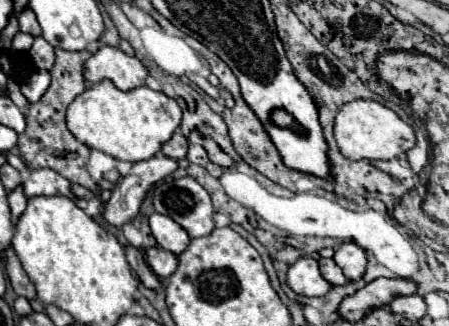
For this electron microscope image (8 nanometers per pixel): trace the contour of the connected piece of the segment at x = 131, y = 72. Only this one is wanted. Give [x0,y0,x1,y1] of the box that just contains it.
[85,45,149,91]

